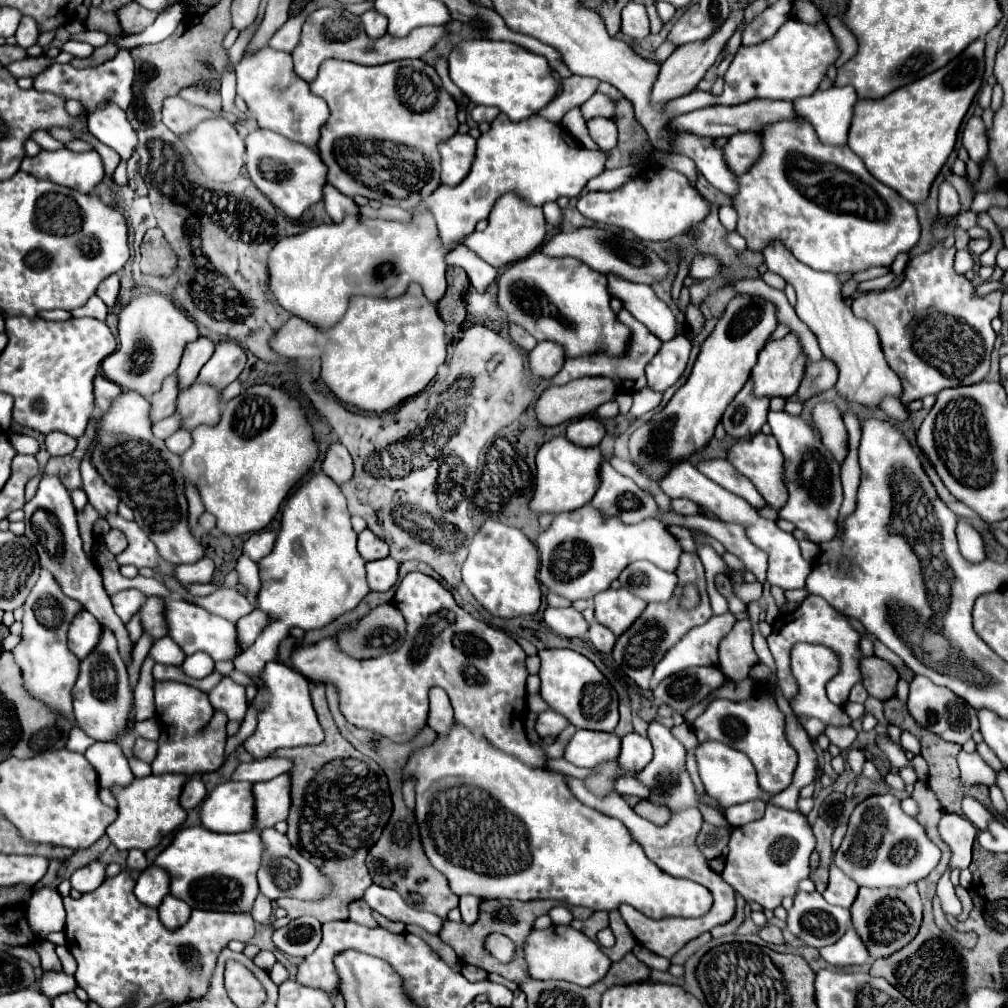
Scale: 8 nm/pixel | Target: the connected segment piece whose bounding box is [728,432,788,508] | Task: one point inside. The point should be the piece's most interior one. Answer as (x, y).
(760, 459)

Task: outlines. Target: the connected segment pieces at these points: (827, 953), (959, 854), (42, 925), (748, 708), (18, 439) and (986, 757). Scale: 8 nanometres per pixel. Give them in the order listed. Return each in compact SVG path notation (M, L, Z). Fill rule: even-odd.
M850 928L836 944L824 946L820 950L820 956L836 966L836 968L844 968L844 966L860 966L868 962L868 952L864 950L862 940L858 938L858 934L854 932L854 928Z
M944 814L940 820L940 836L948 844L952 858L948 868L966 869L972 860L972 847L977 833L971 830L971 823L957 814Z
M54 888L34 892L24 910L28 926L32 928L36 938L46 938L52 932L64 930L66 912L62 906L62 896Z
M756 694L744 702L716 700L712 702L692 724L698 742L718 740L740 752L744 752L758 772L758 784L764 792L776 794L790 786L794 768L798 764L796 750L786 742L784 736L784 714L778 710L776 702L764 694Z
M8 432L8 438L12 440L12 446L18 454L36 454L38 452L38 442L26 434Z
M982 742L982 744L978 744L978 754L982 756L982 760L984 760L984 762L986 762L986 764L996 772L996 774L1000 774L1000 772L1002 772L1002 768L1004 768L1004 766L998 762L998 758L994 756L994 752L992 752L984 742Z

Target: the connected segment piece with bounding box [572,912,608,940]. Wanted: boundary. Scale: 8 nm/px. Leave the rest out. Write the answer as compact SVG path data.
M594 912L588 920L572 920L572 928L584 932L592 940L596 940L596 934L606 926L608 926L608 912Z

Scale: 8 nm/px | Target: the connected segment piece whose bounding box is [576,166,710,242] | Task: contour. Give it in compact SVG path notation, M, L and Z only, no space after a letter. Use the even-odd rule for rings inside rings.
M652 168L652 176L638 176L636 180L624 184L612 192L586 192L578 198L576 208L590 220L612 224L624 230L630 230L640 240L666 242L674 236L680 236L690 226L702 222L710 212L708 202L692 188L680 172L672 168Z

